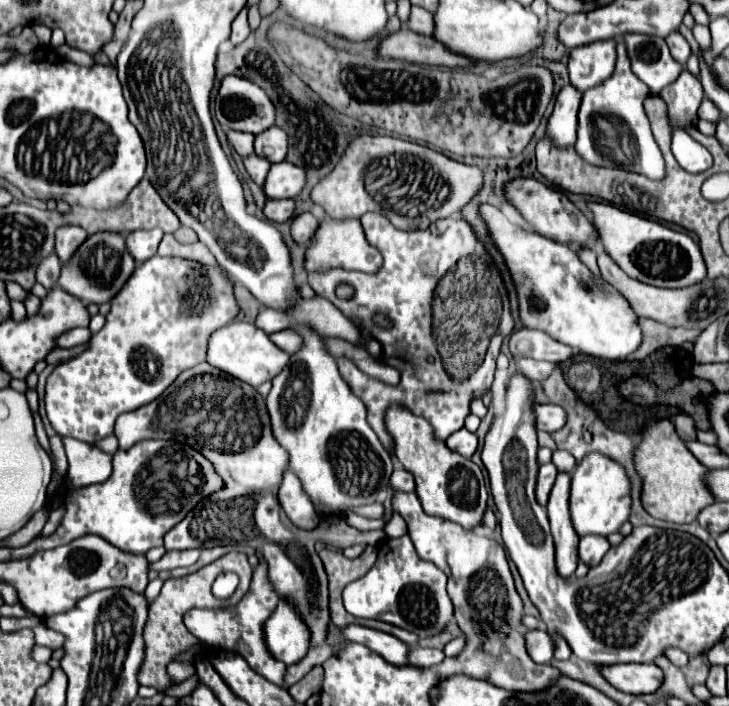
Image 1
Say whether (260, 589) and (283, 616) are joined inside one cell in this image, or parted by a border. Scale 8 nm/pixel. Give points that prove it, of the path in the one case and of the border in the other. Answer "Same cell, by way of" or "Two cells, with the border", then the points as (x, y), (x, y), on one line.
Two cells, with the border (281, 598), (275, 611), (265, 622), (264, 635), (271, 654), (287, 666)

